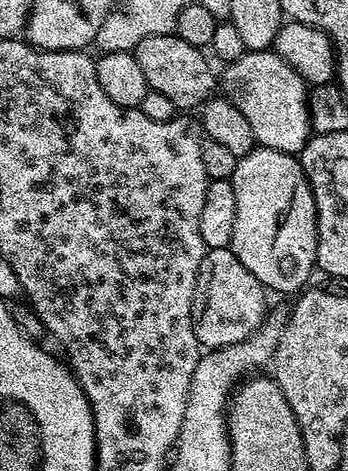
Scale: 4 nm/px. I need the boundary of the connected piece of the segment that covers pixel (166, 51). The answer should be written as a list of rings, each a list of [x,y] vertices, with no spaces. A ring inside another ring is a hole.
[[[174,32],[162,36],[146,36],[135,48],[135,56],[138,65],[146,76],[146,84],[149,90],[162,92],[181,111],[188,112],[188,109],[199,107],[207,101],[212,88],[216,86],[215,73],[212,74],[210,64],[204,56],[205,51],[194,44],[186,44]]]

